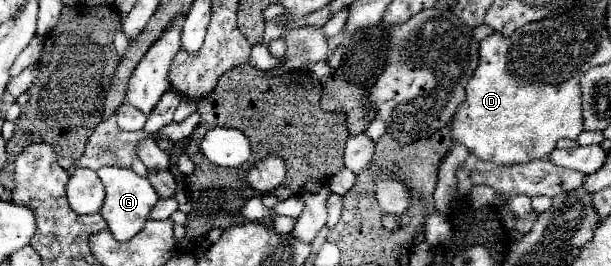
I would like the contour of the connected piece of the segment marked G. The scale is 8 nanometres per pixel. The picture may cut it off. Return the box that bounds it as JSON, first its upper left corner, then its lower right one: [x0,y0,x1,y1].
[97,166,159,242]

